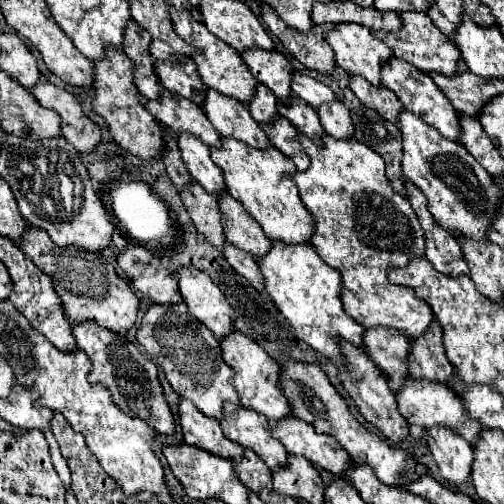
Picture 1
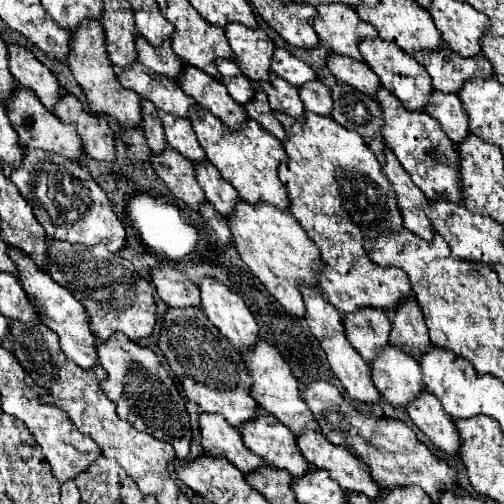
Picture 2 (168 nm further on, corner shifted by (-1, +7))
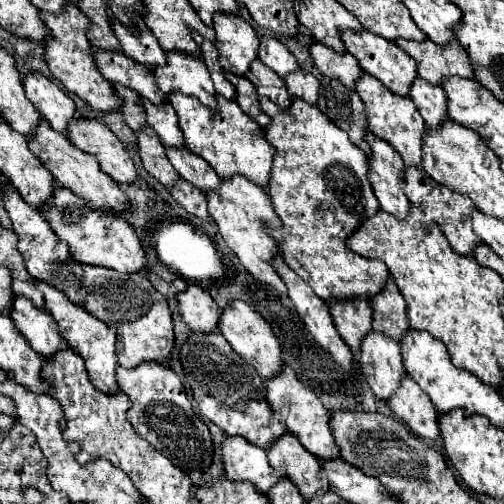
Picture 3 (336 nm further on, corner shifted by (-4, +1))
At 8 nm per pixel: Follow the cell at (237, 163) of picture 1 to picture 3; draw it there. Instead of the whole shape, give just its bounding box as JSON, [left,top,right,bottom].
[168,92,274,188]

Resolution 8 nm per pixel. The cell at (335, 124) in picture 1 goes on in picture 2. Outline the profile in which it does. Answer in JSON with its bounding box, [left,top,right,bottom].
[299,80,333,116]

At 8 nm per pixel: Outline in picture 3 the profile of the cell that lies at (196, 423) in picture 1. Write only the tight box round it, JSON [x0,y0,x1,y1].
[222,436,284,492]

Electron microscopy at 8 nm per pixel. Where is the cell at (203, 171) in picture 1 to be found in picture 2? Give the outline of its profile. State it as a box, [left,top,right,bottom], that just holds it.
[159,110,207,162]

